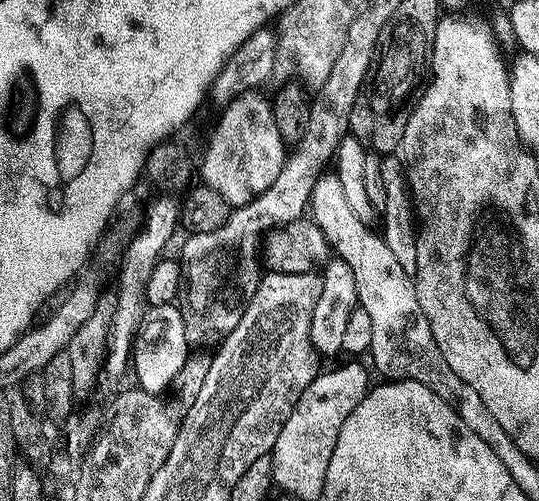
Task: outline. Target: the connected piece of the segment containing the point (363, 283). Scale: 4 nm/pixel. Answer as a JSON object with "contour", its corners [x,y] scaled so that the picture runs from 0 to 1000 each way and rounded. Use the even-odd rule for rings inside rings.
{"contour":[[[597,351],[579,375],[571,413],[573,433],[601,463],[618,505],[653,535],[653,551],[660,559],[664,611],[683,623],[686,641],[686,687],[683,709],[694,721],[692,737],[716,747],[718,756],[746,758],[772,750],[772,762],[787,766],[816,798],[833,810],[853,802],[850,778],[870,774],[824,729],[809,679],[801,671],[801,655],[794,647],[794,631],[779,617],[779,599],[772,599],[764,549],[750,543],[750,533],[735,519],[727,495],[720,495],[714,473],[701,467],[679,443],[653,423],[646,399],[638,399],[638,375],[625,351]]]}

